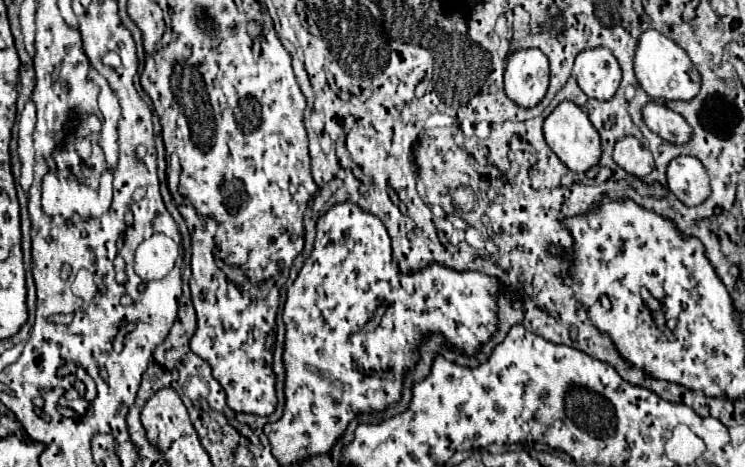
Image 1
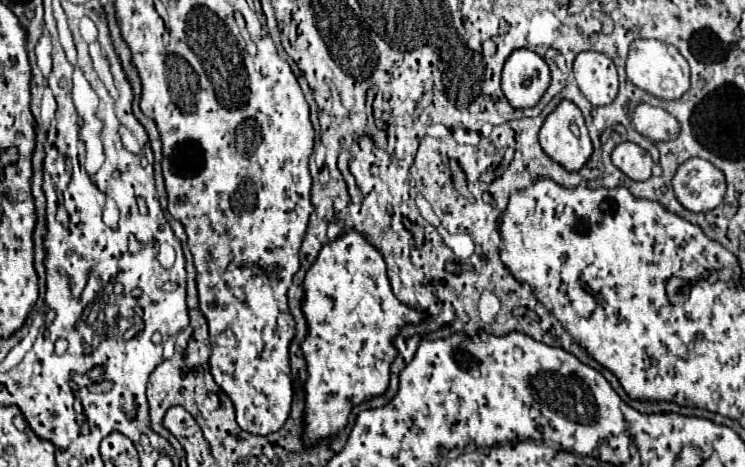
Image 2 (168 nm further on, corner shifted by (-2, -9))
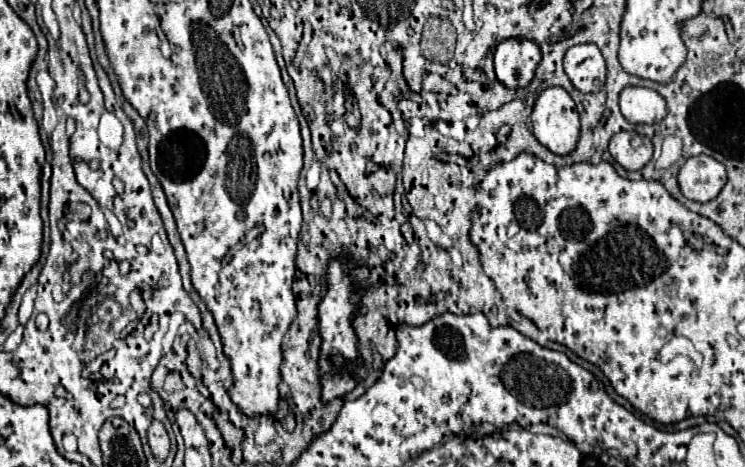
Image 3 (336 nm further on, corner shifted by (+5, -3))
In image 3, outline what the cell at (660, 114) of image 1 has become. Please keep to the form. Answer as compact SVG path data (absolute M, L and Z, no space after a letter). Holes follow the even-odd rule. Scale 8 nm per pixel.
M626 86L620 92L620 110L632 124L654 124L666 116L666 100L656 90Z

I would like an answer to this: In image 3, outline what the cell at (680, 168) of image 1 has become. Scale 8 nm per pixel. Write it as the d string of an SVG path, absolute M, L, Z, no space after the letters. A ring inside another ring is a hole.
M706 154L688 158L678 174L678 184L682 194L696 202L714 200L724 188L726 180L728 180L728 174L724 164L720 164L718 160Z

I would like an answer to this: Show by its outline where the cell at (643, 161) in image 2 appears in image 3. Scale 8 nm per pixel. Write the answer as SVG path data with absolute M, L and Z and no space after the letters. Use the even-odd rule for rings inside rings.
M634 130L630 132L618 132L610 140L610 154L614 160L624 166L626 170L640 170L644 168L652 158L652 140L648 136L642 136Z

